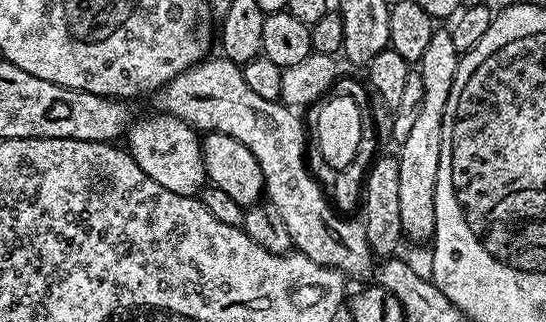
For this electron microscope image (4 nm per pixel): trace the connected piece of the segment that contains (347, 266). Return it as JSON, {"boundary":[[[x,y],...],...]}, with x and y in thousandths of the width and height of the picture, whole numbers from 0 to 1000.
{"boundary":[[[377,177],[368,193],[359,196],[350,214],[342,214],[335,227],[328,227],[328,239],[321,239],[304,270],[297,270],[293,283],[286,286],[284,311],[288,307],[286,342],[297,357],[311,357],[321,363],[328,376],[346,385],[348,394],[359,401],[368,413],[381,413],[386,407],[397,407],[405,419],[416,425],[430,425],[430,438],[441,441],[445,450],[452,450],[452,463],[460,463],[460,475],[467,475],[467,500],[474,500],[474,525],[482,525],[482,550],[485,553],[485,606],[489,609],[491,627],[504,637],[504,649],[511,649],[511,665],[516,668],[520,693],[526,699],[526,711],[533,720],[533,748],[537,752],[538,770],[549,789],[562,795],[570,811],[577,811],[584,823],[593,829],[610,829],[615,842],[626,842],[632,857],[647,860],[647,854],[668,854],[683,829],[683,780],[687,780],[685,758],[676,748],[676,705],[670,702],[659,677],[654,674],[634,674],[630,665],[619,661],[608,627],[599,615],[597,596],[592,590],[586,568],[573,553],[562,516],[562,466],[559,469],[559,394],[551,385],[551,370],[542,342],[533,332],[524,332],[520,320],[513,314],[489,314],[482,301],[473,301],[469,289],[452,267],[452,252],[445,252],[445,227],[441,208],[421,189],[421,183],[410,177]]]}

